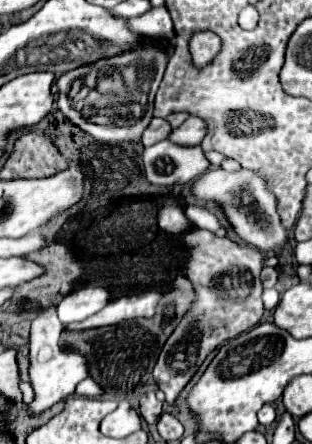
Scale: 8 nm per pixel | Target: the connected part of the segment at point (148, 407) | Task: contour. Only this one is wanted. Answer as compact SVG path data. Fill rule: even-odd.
M147 392L141 398L141 416L147 424L155 424L161 414L161 402L155 398L155 392Z

